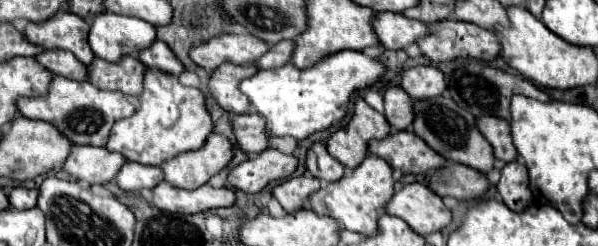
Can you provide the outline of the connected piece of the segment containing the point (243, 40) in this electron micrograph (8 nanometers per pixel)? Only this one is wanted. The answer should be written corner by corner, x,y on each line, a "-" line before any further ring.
225,34
215,36
205,44
191,48
189,56
205,70
215,70
219,64
253,64
263,52
269,50
269,44
251,36
251,34

